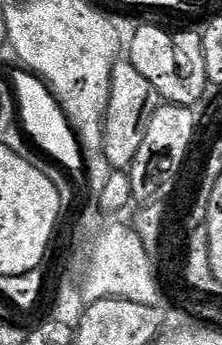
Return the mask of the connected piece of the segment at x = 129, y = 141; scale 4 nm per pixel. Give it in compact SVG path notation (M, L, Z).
M130 61L117 62L112 71L112 92L110 93L110 105L108 117L104 128L104 146L102 154L108 158L109 168L128 169L146 138L147 129L151 118L154 117L156 108L162 103L157 95L154 85L134 69Z

